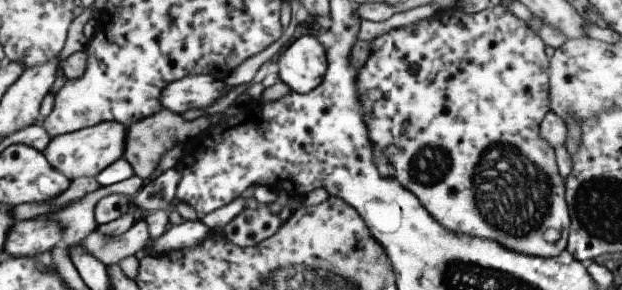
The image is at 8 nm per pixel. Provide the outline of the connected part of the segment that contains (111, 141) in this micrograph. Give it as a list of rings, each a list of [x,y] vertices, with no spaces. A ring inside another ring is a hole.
[[[107,121],[67,135],[53,137],[47,149],[43,151],[43,155],[55,171],[63,173],[72,182],[77,177],[95,177],[101,171],[105,171],[109,165],[123,158],[125,141],[127,141],[127,125],[119,121]]]

